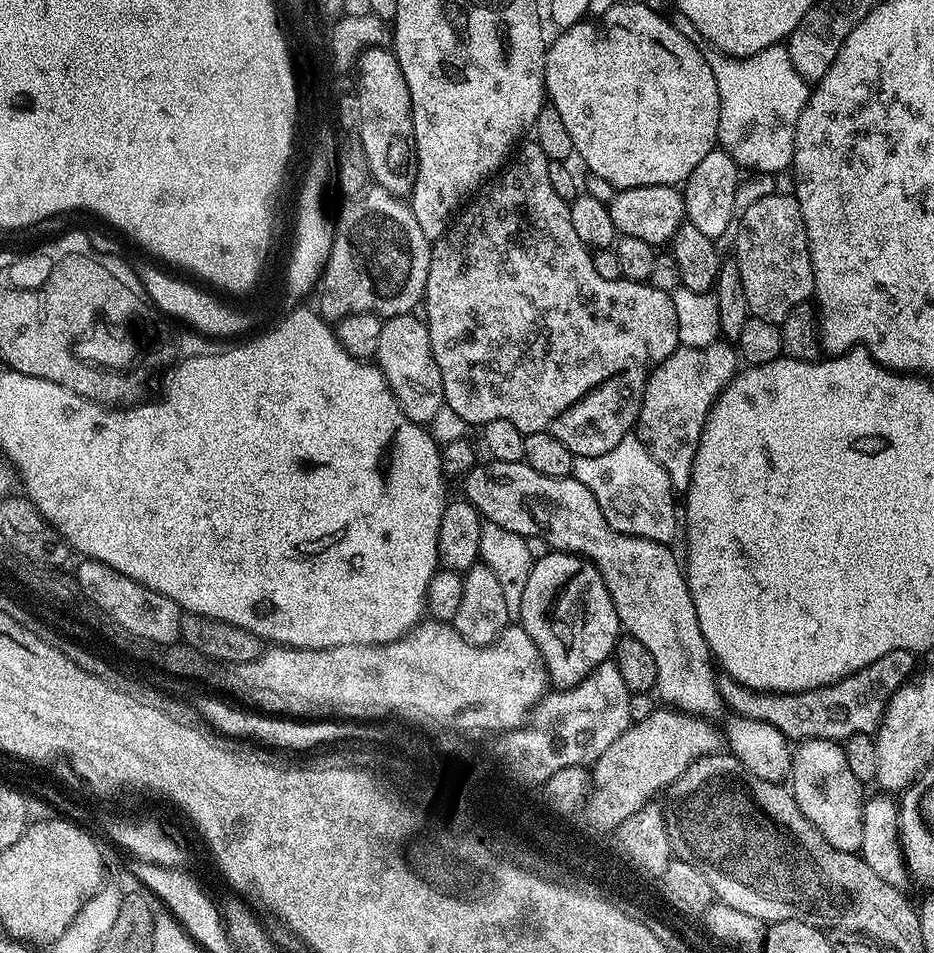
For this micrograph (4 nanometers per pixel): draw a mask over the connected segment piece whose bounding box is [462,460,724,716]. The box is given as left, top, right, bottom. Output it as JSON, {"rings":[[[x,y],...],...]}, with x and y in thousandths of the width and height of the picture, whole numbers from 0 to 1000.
{"rings":[[[521,484],[510,488],[496,503],[497,520],[514,537],[521,548],[536,552],[556,562],[576,562],[585,566],[588,576],[624,583],[634,589],[645,602],[646,613],[653,620],[658,642],[665,658],[685,674],[700,689],[704,700],[701,727],[714,741],[733,750],[761,751],[774,744],[771,728],[769,703],[759,676],[752,665],[749,645],[743,639],[739,625],[736,603],[716,572],[687,566],[685,562],[668,561],[657,556],[648,546],[639,524],[630,511],[624,510],[613,499],[596,501],[577,497],[564,484],[533,485]]]}

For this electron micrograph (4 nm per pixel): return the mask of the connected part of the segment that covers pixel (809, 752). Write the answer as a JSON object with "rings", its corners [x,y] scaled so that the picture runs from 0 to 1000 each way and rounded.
{"rings":[[[859,776],[848,790],[846,830],[854,842],[854,850],[893,888],[893,892],[920,895],[923,888],[923,860],[927,832],[903,789],[894,776]]]}

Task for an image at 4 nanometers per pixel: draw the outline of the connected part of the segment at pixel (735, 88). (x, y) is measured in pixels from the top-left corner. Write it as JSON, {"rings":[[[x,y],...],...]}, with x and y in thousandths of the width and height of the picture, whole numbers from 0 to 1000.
{"rings":[[[838,45],[824,48],[806,59],[778,59],[761,48],[753,51],[756,65],[760,65],[760,73],[764,73],[764,82],[769,86],[769,103],[771,104],[771,123],[769,124],[770,154],[786,166],[793,177],[805,176],[812,180],[839,179],[847,173],[850,145],[854,124],[865,110],[867,88],[858,82],[854,73],[850,73],[850,65],[846,65],[846,57]]]}

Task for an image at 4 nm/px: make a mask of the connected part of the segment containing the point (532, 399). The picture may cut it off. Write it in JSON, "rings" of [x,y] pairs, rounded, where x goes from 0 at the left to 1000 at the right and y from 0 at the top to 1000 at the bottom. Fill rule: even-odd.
{"rings":[[[573,149],[558,150],[546,171],[534,182],[535,190],[524,201],[515,200],[485,230],[480,242],[463,256],[452,324],[454,323],[453,331],[460,350],[460,367],[465,371],[465,380],[469,380],[469,392],[473,392],[478,426],[486,430],[490,439],[495,439],[503,447],[517,447],[520,443],[542,439],[542,443],[550,443],[550,447],[555,447],[555,451],[562,455],[584,453],[597,460],[602,468],[612,473],[613,480],[639,478],[657,472],[657,468],[662,468],[662,464],[666,464],[666,460],[670,460],[680,450],[694,391],[713,376],[717,376],[723,365],[729,364],[726,329],[722,329],[717,306],[704,304],[693,296],[650,294],[640,289],[640,283],[636,283],[635,265],[626,260],[623,250],[619,250],[619,244],[615,242],[615,233],[610,233],[609,211],[597,208],[597,204],[593,204],[593,195],[589,195],[588,171],[587,164],[580,162],[580,153]]]}

